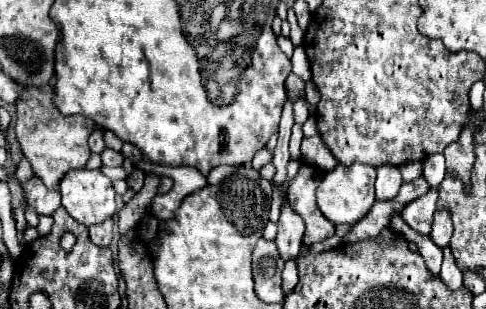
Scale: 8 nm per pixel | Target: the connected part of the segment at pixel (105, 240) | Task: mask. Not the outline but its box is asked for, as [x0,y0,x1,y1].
[89,219,113,247]

